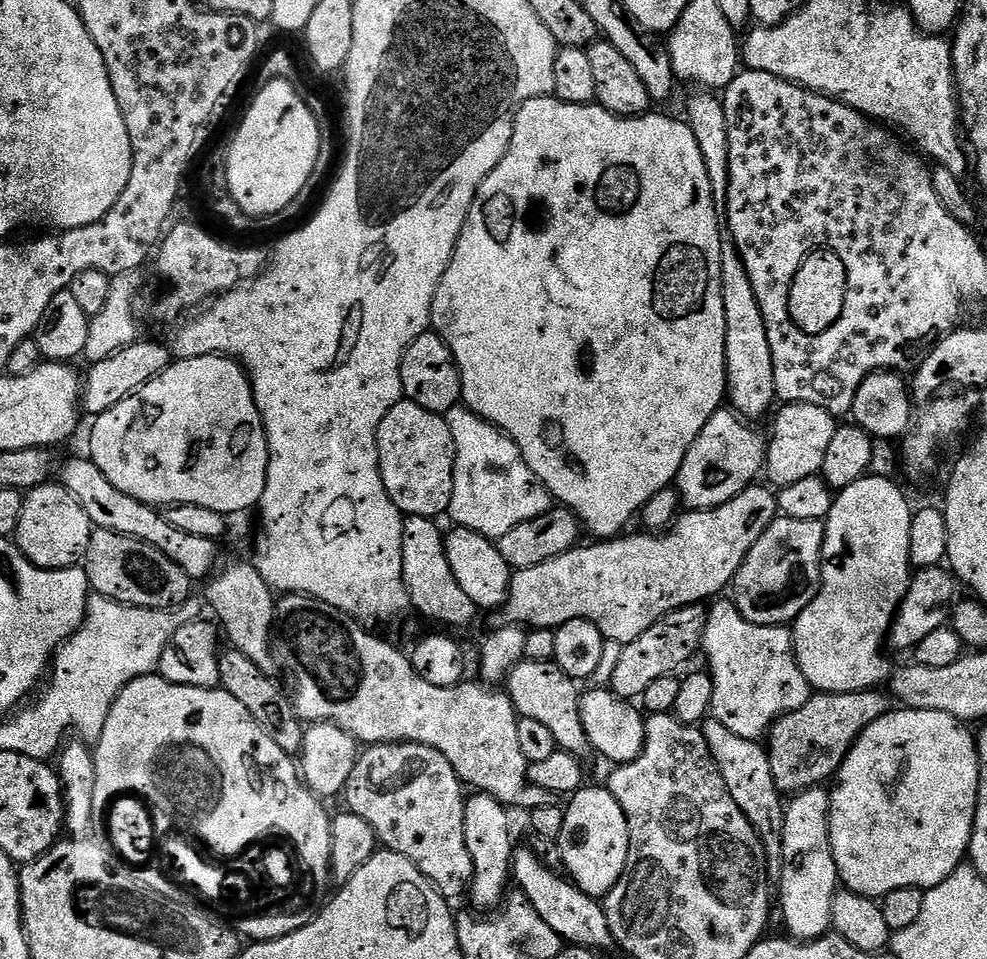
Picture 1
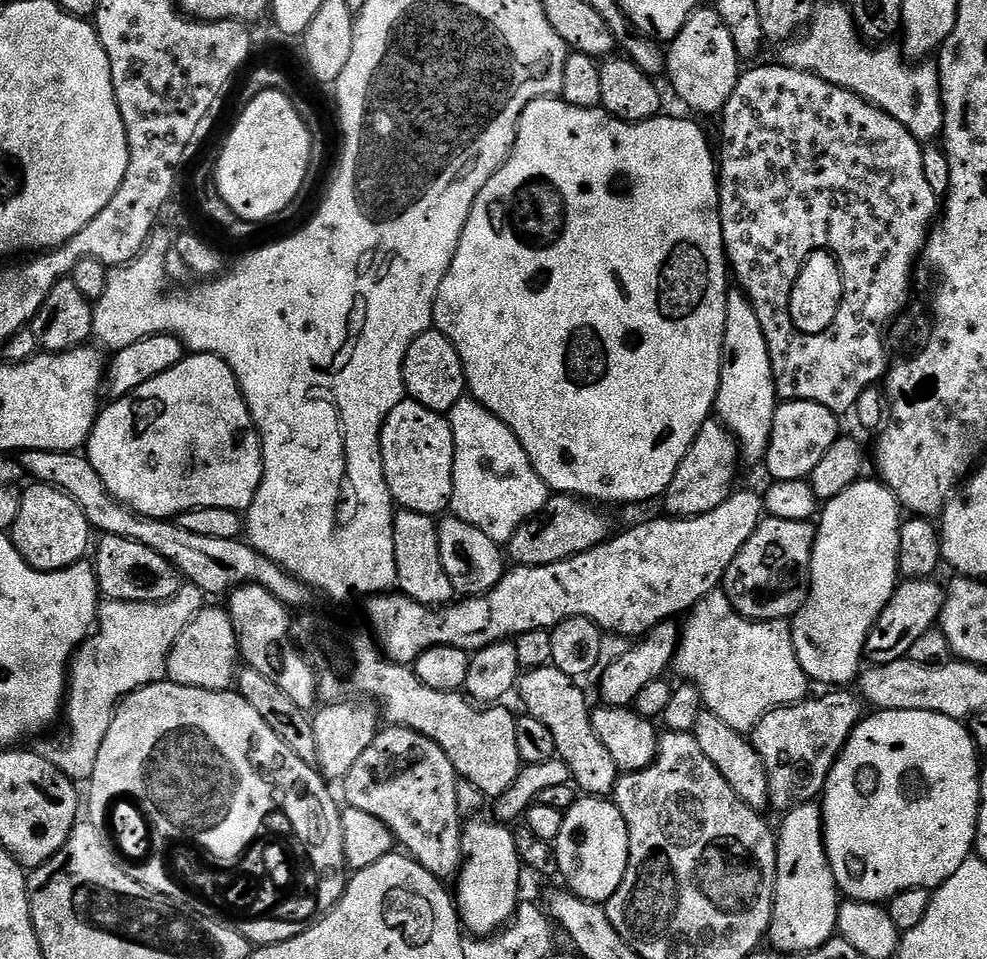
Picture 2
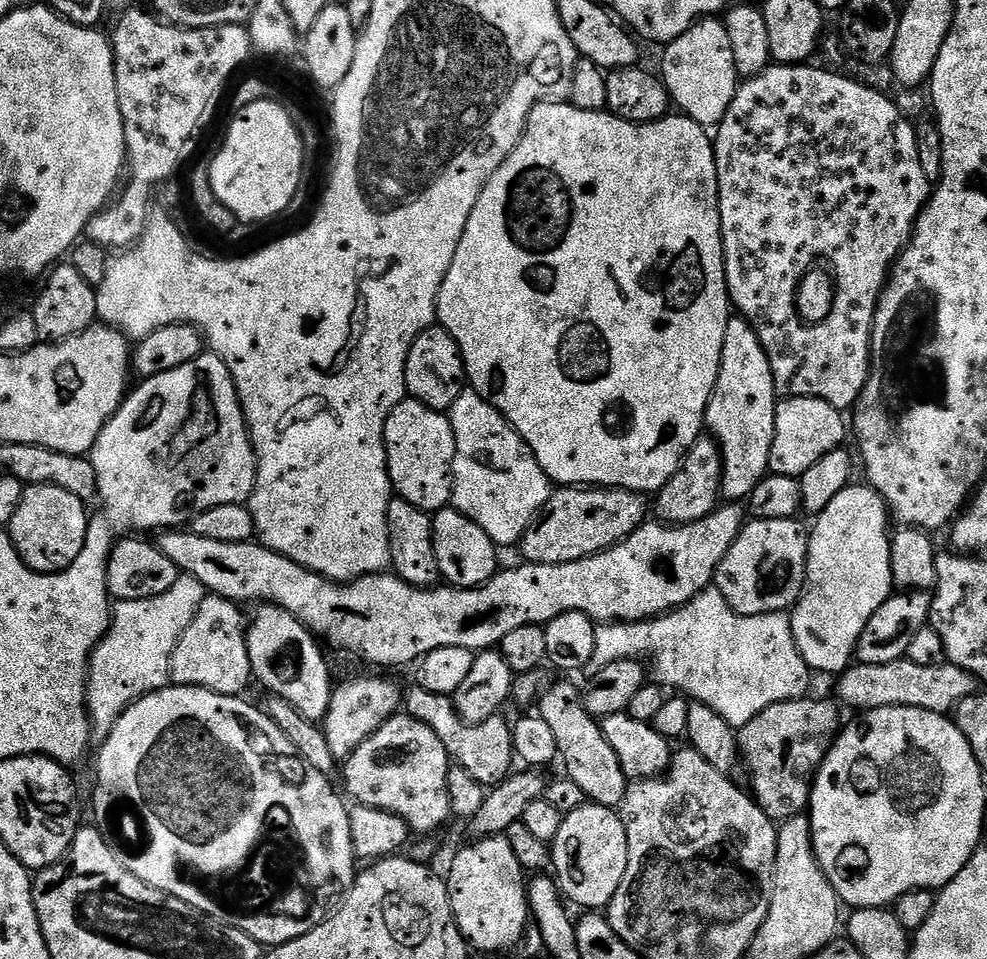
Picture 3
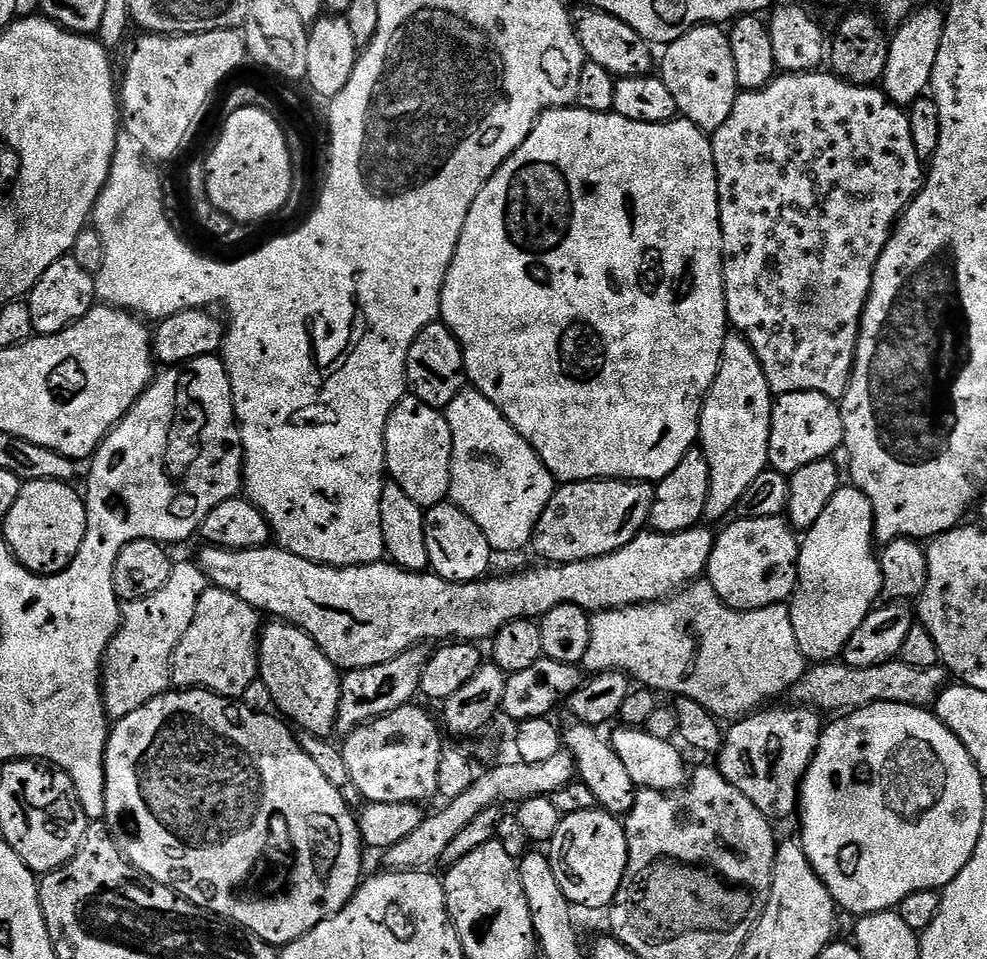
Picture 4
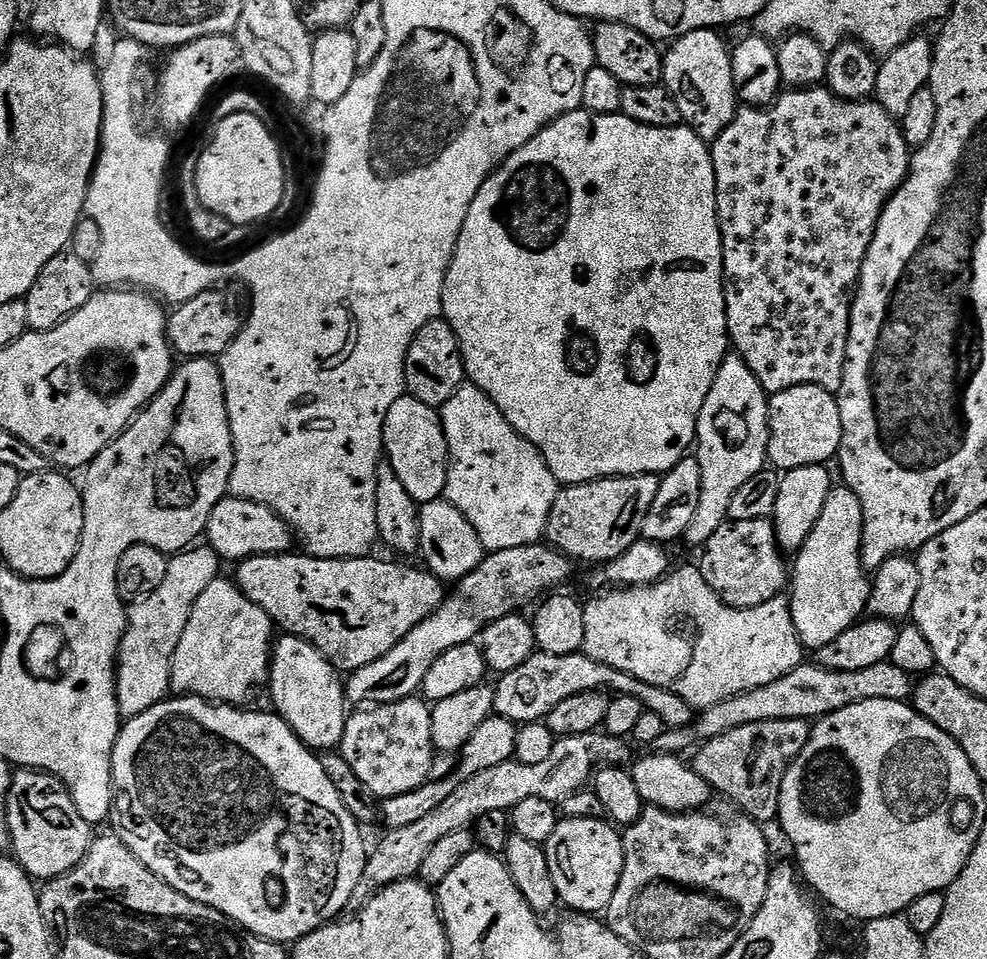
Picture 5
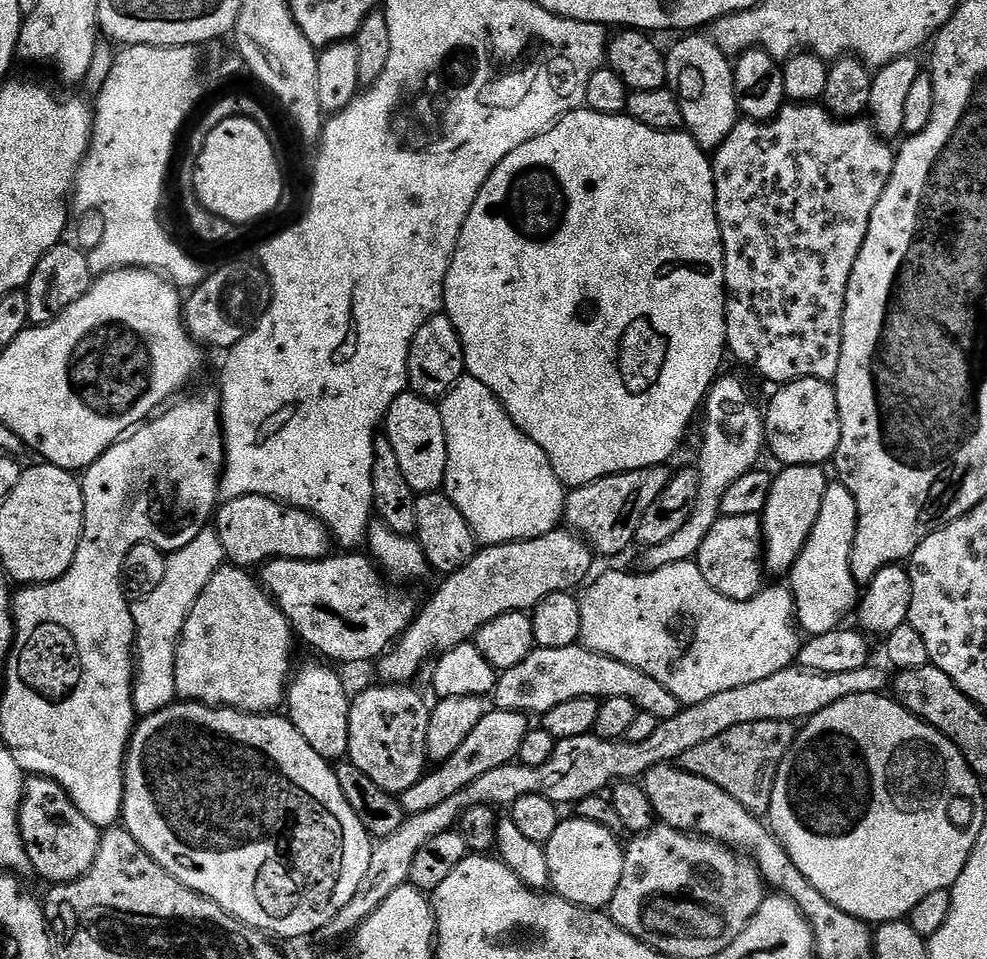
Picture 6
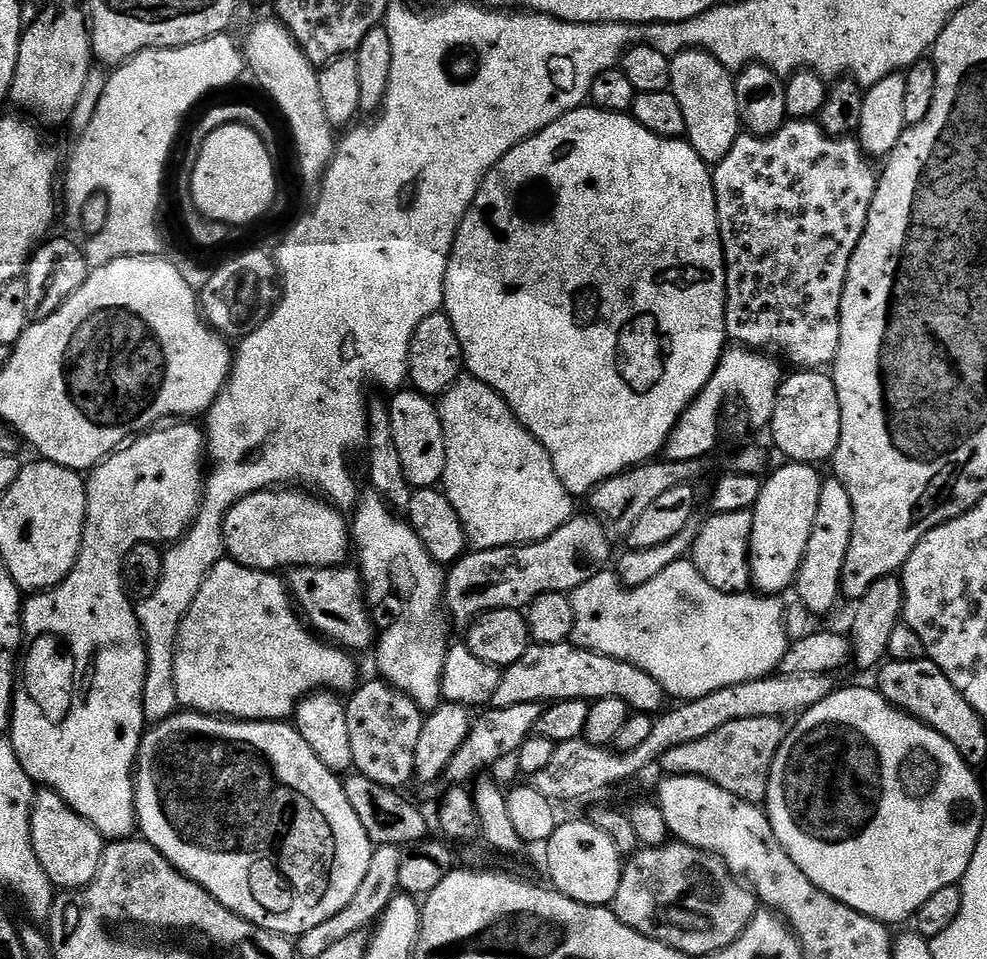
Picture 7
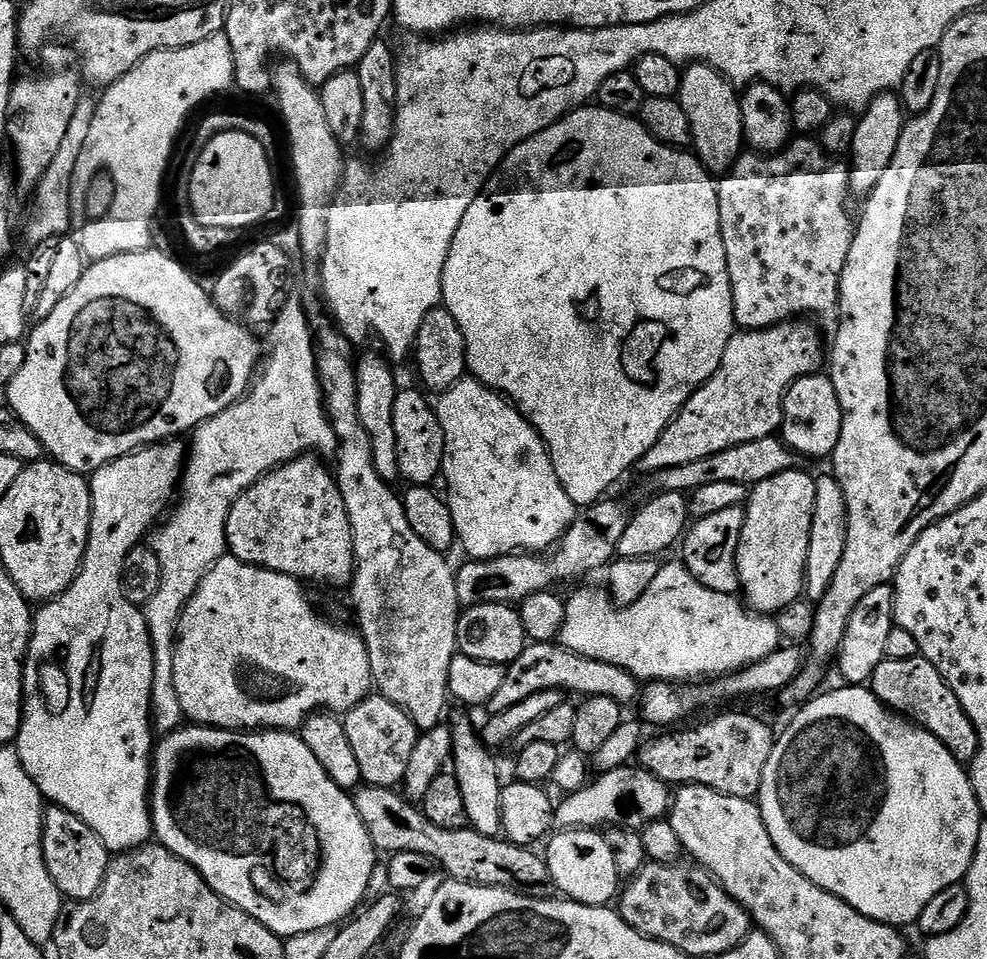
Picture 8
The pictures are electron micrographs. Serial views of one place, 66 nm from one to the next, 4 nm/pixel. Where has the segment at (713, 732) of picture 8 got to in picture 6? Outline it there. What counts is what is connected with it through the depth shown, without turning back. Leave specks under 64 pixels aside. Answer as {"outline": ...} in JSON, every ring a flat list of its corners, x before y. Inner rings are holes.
{"outline":[[782,720,734,726,734,730,726,730,726,734,718,734,718,738,710,738,710,742,702,742,702,746,686,750,686,754,680,756,678,764,690,774,706,778,706,782,714,782,718,790,726,790,726,794,742,802,742,806,746,806,750,814,764,818,768,816,774,798,778,766,782,766,782,758,786,758,786,754,792,749,797,731,795,723]]}

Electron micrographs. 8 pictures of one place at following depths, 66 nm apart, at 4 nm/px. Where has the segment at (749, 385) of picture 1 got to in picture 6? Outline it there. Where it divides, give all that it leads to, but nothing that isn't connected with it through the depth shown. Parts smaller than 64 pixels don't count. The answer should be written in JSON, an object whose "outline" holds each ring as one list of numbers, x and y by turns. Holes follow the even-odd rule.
{"outline":[[727,374,721,375,716,383,708,389,706,403,702,408,702,420,704,416,704,441,700,444,700,464,698,471,700,481,698,482,698,502,682,530,674,534,666,542,662,542,653,548,644,548,640,564,645,573,656,571,662,566,682,562,696,557,702,542,706,542,706,534,721,518,720,507,726,490,742,474,753,471,757,467,756,459,766,448,764,438,764,417,762,408,752,401,748,388,740,380,735,380]]}

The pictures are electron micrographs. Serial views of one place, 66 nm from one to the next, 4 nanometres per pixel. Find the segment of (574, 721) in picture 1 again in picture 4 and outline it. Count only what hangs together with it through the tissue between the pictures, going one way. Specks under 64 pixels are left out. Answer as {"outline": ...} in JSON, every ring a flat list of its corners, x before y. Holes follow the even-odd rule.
{"outline":[[569,723,569,728,565,727,562,732,563,747,572,755,576,763,576,771,578,773,579,783,590,786,591,792,594,794,597,805,603,811,608,812,617,818,627,816,628,812,634,806,636,801,636,793,638,791,634,778,630,778,630,774,626,771,626,766,622,762,622,758,618,758,618,754,612,749,611,739,607,735,603,736,599,727,590,724]]}

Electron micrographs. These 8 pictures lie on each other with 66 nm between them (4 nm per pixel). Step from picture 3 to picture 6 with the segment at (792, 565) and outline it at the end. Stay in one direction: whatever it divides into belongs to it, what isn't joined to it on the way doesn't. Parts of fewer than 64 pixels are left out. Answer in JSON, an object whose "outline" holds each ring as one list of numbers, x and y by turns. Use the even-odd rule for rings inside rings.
{"outline":[[721,516,718,522,706,534,706,542,698,550,695,562,702,570,702,578,731,600,746,602,754,598,765,587,766,569,762,559,764,555,764,525,760,516,730,518]]}

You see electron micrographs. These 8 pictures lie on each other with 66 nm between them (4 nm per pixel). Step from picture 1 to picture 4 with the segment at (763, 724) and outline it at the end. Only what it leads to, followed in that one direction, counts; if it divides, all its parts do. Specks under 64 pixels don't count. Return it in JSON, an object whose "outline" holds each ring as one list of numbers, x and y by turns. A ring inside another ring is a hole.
{"outline":[[701,578,689,584,688,587,680,589,675,596,669,596,667,600,655,600,652,604,635,604,633,608,611,608,610,610,595,613,592,616,592,625,590,626,590,650,586,650,583,667,592,674,623,672,629,677,635,678,643,687,650,688,657,694,672,692,671,695,673,697,685,696,686,698,694,698,694,702,702,702,702,706,706,706,706,710,710,710,712,715,717,718,725,718,724,716,740,718,753,710,759,709,765,702,775,701,772,700,775,696,780,696,783,692,785,695,785,693,791,690,804,677,806,661,802,650,798,646,798,638,794,638,792,610,787,603,766,606,762,610,739,612,723,604,718,598,714,586,708,583,707,579]]}

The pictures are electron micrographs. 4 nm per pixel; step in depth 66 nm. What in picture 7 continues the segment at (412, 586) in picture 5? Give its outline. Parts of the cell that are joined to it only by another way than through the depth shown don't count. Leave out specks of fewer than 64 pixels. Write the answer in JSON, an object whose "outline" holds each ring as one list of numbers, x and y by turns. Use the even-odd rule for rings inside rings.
{"outline":[[348,567,294,568,287,573,286,583,295,607,302,613,311,631,353,654,359,654,363,648,373,647,373,613,366,603,359,571]]}

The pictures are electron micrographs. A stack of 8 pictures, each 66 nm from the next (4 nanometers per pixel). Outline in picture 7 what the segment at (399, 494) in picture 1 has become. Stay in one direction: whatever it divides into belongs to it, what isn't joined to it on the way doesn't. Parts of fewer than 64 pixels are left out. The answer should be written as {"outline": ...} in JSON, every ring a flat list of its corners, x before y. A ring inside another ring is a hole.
{"outline":[[400,390,388,404,390,426,394,430,394,446,402,458,404,476,413,489,434,488,443,481,446,470,446,442,437,405,415,390]]}

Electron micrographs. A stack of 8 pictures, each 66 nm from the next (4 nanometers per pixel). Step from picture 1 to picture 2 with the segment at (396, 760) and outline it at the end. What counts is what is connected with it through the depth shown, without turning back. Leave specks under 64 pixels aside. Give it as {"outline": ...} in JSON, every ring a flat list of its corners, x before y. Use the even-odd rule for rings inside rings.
{"outline":[[388,726,384,729,377,731,374,742,366,746,362,758,358,758,350,774,344,776,343,803,386,822,397,845,407,855,441,882,451,881,459,873,462,863,461,785,454,766,450,766,450,758,446,758,430,738,409,728]]}

